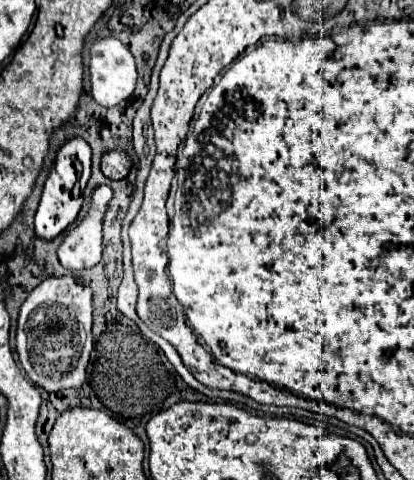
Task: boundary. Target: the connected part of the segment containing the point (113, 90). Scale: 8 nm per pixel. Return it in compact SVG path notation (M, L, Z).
M115 37L97 39L91 45L91 61L89 61L89 83L91 83L91 97L101 107L115 107L121 101L129 99L135 91L137 83L137 67L131 51Z

